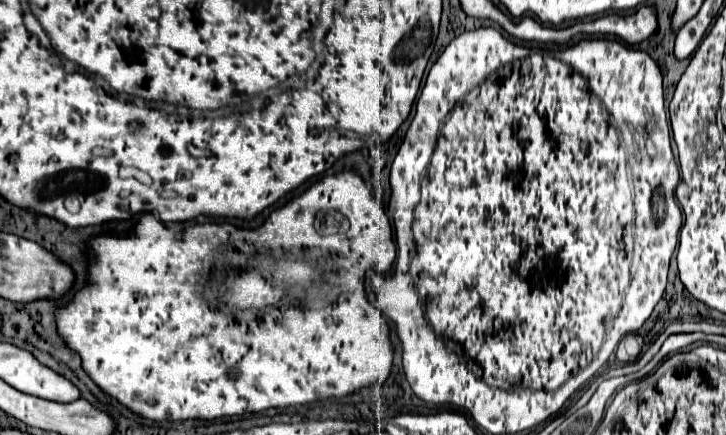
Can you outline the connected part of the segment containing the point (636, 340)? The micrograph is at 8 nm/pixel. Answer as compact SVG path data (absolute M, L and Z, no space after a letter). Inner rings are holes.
M627 334L617 348L617 360L621 360L621 362L635 360L641 354L643 346L645 346L645 340L641 334Z

